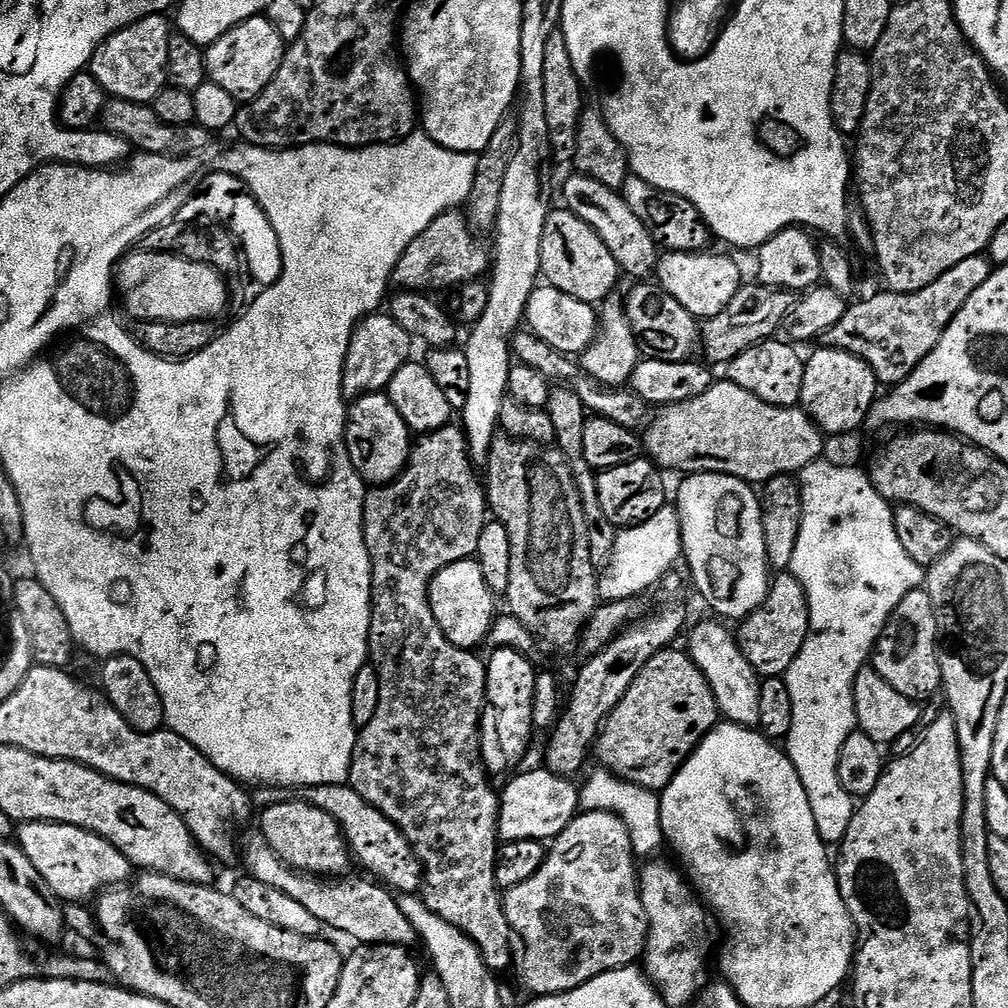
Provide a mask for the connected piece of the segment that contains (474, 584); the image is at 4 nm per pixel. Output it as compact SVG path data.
M459 560L446 566L432 580L428 591L430 610L434 610L434 618L438 618L438 626L442 626L442 634L454 646L469 650L479 649L479 644L489 639L492 625L498 619L496 612L497 597L486 586L486 577L482 575L482 566L476 561Z

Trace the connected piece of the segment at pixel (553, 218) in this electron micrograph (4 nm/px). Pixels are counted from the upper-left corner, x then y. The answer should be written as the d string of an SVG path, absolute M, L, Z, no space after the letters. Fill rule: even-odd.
M567 210L549 211L546 226L542 226L542 258L540 270L543 279L551 287L570 294L582 302L596 306L617 291L616 283L622 280L614 254L606 250L606 242L594 234L594 230L582 218ZM548 279L548 280L547 280Z

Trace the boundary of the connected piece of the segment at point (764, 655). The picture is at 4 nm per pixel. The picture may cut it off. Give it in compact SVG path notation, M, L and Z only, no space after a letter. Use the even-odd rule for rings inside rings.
M780 570L771 577L768 597L762 606L745 620L739 621L738 643L750 666L754 666L757 676L783 677L790 670L794 658L798 658L798 650L802 650L808 637L809 626L810 610L802 582L794 578L791 570Z

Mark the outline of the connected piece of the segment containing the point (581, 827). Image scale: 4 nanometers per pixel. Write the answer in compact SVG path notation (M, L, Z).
M581 811L570 822L570 826L566 826L566 830L562 830L562 834L551 841L538 874L534 874L534 878L526 878L526 882L522 882L518 886L507 889L504 896L504 913L508 919L508 925L512 928L514 972L520 975L521 982L532 991L533 997L557 996L563 992L569 992L602 974L635 965L641 959L644 943L648 940L648 914L640 897L640 878L636 863L638 860L632 851L628 827L622 822L622 818L609 812Z

